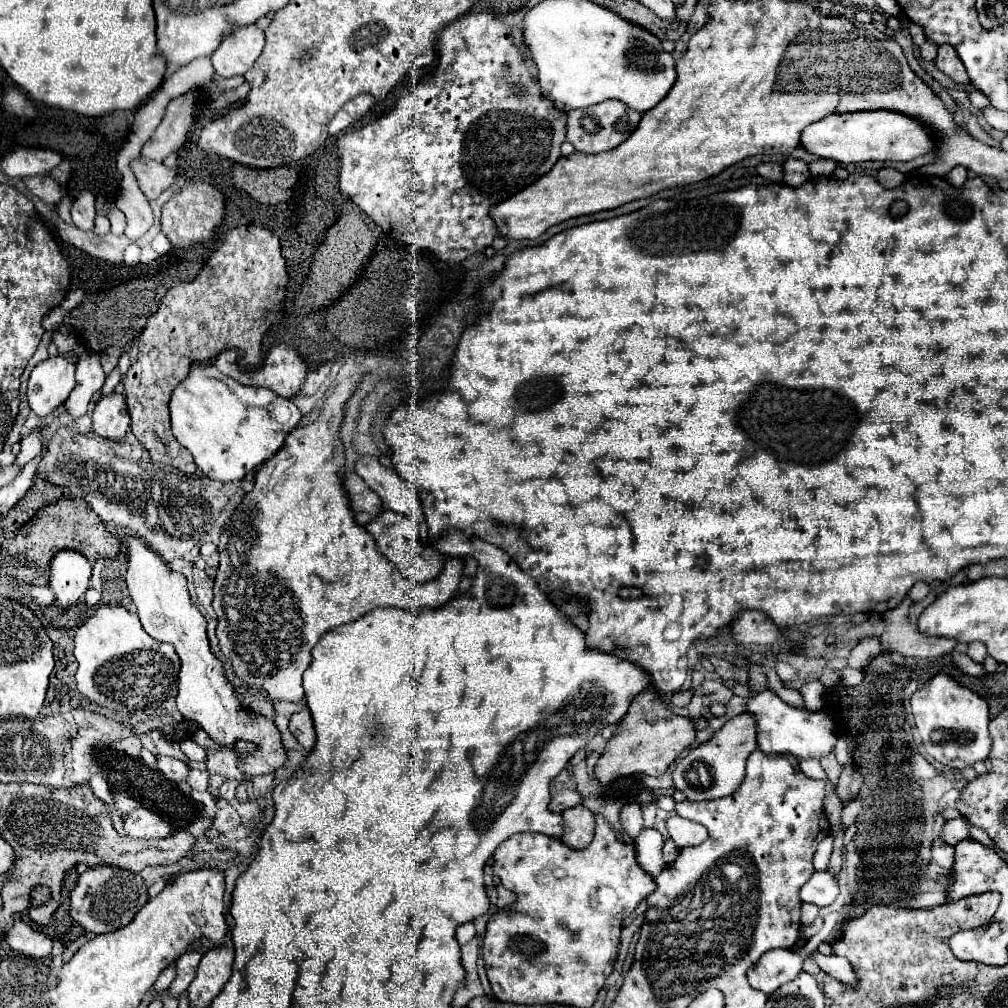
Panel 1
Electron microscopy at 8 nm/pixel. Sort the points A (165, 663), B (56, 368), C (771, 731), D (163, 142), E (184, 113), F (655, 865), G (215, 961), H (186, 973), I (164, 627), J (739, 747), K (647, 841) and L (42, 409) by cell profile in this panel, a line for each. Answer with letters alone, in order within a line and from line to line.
A
B L
C
D E
F K
G
H
I
J

